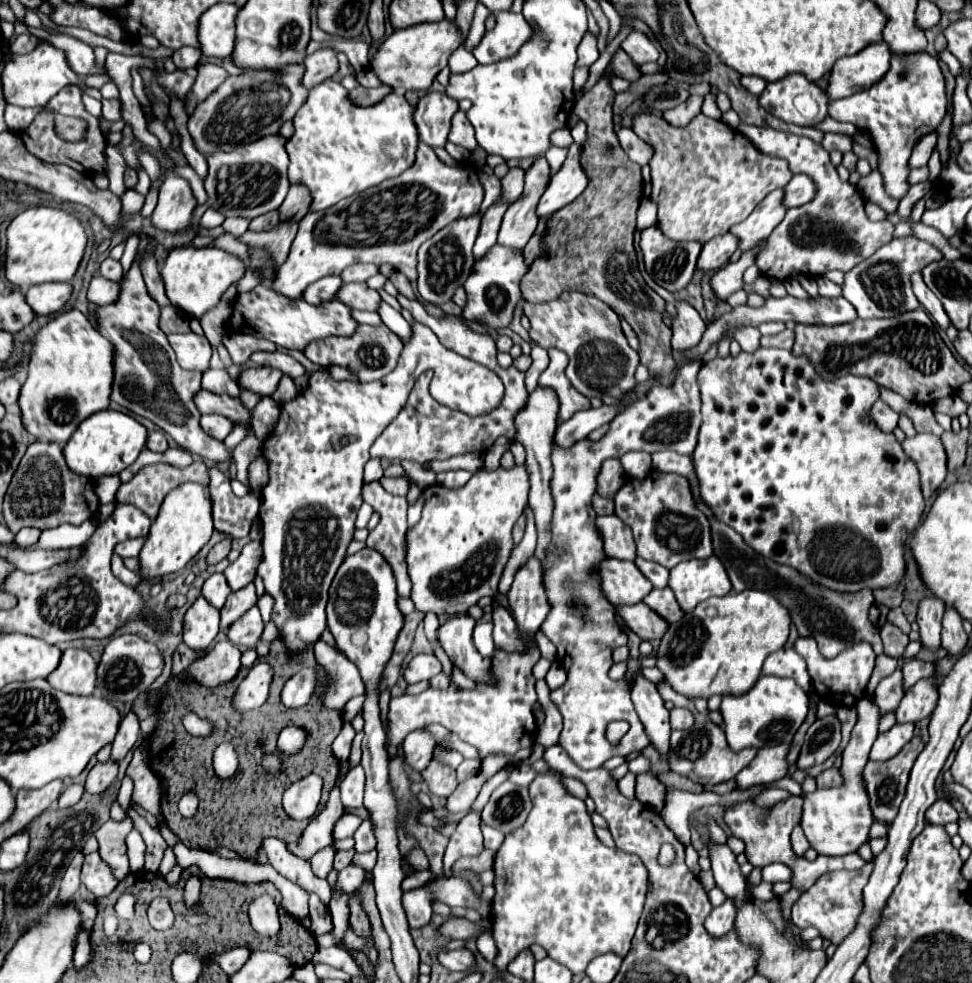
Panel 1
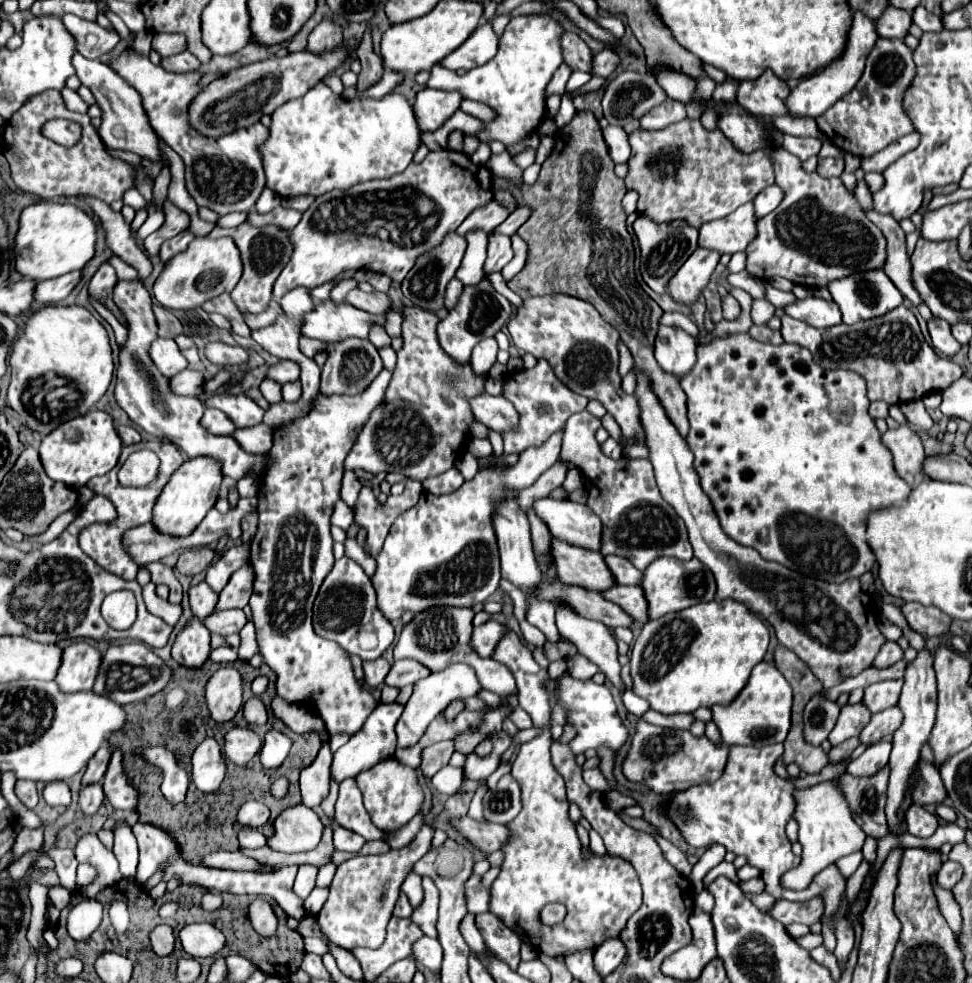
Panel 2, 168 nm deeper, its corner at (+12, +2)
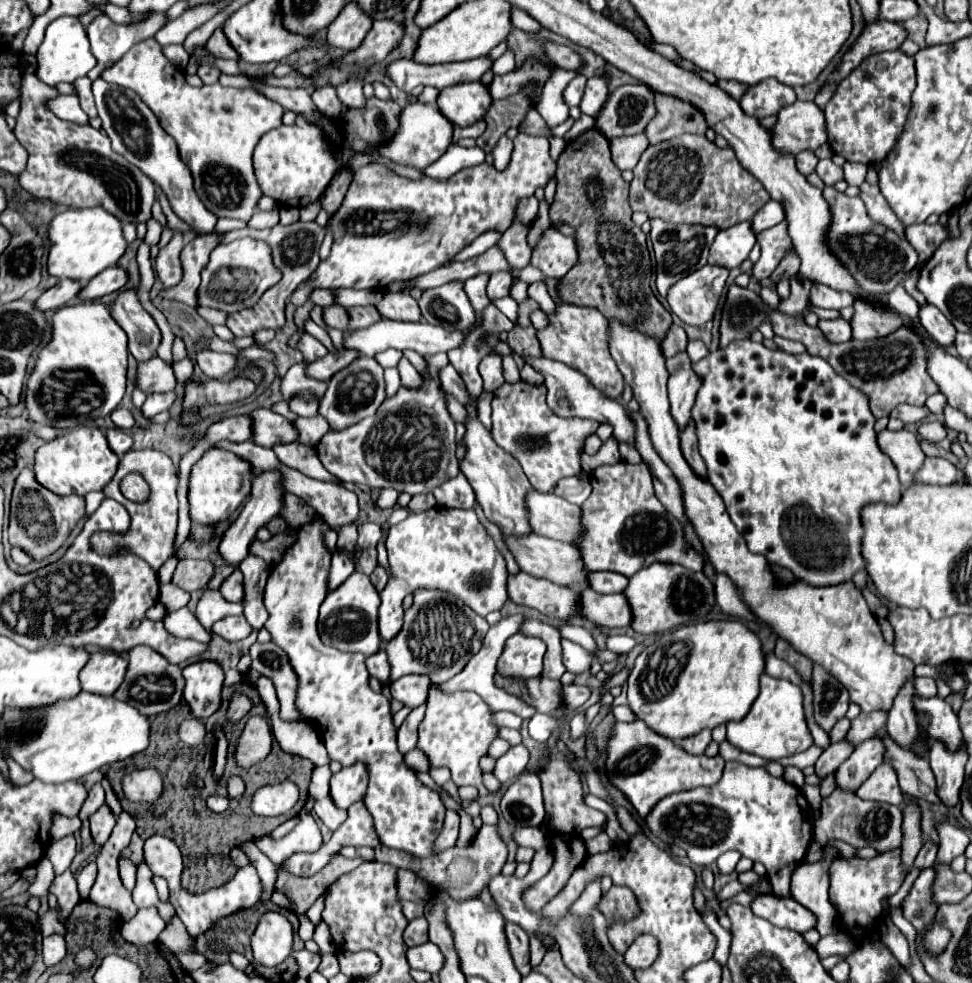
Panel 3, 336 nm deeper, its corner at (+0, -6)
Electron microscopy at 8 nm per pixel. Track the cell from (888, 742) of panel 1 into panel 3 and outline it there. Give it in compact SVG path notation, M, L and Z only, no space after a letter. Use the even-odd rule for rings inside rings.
M881 764L869 776L869 780L861 784L861 788L857 790L857 796L863 800L879 800L879 802L887 802L893 806L901 806L903 802L901 788L895 780L895 770L889 764Z

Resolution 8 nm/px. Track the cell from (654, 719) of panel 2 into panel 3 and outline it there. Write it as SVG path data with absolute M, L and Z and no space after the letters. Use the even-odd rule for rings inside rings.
M701 732L699 736L691 736L691 738L687 738L687 740L681 740L679 746L681 746L685 752L689 752L689 754L699 756L699 754L705 752L705 748L709 746L709 742L711 742L711 732Z

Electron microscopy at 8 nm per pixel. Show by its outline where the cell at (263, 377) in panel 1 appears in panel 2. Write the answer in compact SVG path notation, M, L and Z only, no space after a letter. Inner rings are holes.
M279 360L277 364L267 368L267 376L265 378L275 380L279 384L293 382L293 380L299 378L299 366L295 362L289 362L289 360Z

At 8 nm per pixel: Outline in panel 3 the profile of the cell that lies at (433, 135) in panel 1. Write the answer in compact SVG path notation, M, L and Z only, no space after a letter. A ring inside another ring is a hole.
M481 80L455 84L441 90L437 98L437 106L455 126L471 126L481 120L493 98L489 94L489 86Z

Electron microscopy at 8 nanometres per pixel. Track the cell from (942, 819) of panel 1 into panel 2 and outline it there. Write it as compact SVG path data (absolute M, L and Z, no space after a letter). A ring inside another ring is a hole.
M913 804L909 810L907 810L907 830L913 834L913 836L919 836L919 838L929 838L939 822L937 822L937 816L931 814L929 810L925 810L921 804Z

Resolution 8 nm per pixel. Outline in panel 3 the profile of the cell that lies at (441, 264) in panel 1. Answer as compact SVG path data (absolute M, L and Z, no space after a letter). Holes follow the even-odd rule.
M445 284L439 288L425 290L419 308L423 314L423 320L433 326L441 326L447 330L459 330L467 332L475 326L477 314L463 292L463 284Z

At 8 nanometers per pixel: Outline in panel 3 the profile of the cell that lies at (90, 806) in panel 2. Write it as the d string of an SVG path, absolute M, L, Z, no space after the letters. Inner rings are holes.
M105 804L103 808L99 808L99 812L95 812L95 814L89 818L89 822L91 822L93 842L99 844L99 846L103 846L103 844L107 842L111 830L113 830L113 826L115 826L115 816L113 816L113 812L111 812L111 810L107 808L107 804Z

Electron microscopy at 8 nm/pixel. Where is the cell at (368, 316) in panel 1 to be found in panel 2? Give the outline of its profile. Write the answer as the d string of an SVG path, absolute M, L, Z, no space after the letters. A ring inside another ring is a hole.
M377 324L371 328L371 332L369 332L369 338L373 340L373 344L375 344L377 348L381 348L383 344L391 344L391 338L389 338L387 330L385 330L383 326L377 326Z

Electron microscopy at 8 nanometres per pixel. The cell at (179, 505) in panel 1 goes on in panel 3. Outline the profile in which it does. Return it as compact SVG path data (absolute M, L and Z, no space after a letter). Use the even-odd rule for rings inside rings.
M209 448L191 470L191 480L189 480L191 520L199 524L215 524L227 520L239 508L239 504L249 496L251 480L253 480L253 470L247 460L223 448Z

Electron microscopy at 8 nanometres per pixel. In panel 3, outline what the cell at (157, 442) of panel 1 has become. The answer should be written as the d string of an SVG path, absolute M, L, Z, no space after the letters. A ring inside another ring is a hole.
M111 428L111 430L107 430L105 436L107 436L107 442L109 442L109 448L111 448L119 458L121 458L127 450L131 450L131 446L133 446L131 436L129 436L127 432L119 430L119 428Z

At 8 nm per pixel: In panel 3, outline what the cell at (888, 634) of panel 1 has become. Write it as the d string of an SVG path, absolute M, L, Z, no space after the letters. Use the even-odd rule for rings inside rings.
M907 684L903 692L899 692L899 700L895 700L885 724L887 734L903 748L909 748L921 740L915 724L915 712L911 712L911 692L911 684Z

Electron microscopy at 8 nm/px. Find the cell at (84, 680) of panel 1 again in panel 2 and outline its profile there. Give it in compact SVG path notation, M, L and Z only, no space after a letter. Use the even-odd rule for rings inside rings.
M77 642L63 648L63 658L55 682L61 692L83 692L91 690L95 682L95 672L99 668L101 652L87 642Z

